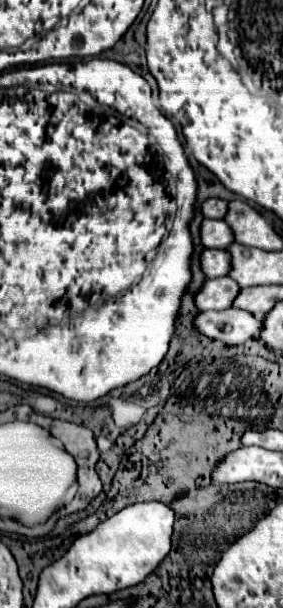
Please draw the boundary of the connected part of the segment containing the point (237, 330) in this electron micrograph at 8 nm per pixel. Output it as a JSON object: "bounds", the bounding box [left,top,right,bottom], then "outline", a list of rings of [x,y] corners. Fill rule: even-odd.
{"bounds":[195,309,263,345],"outline":[[[225,309],[225,311],[203,311],[197,315],[195,325],[201,333],[211,339],[221,339],[227,345],[241,345],[249,339],[259,337],[263,331],[263,321],[253,313],[243,309]]]}

